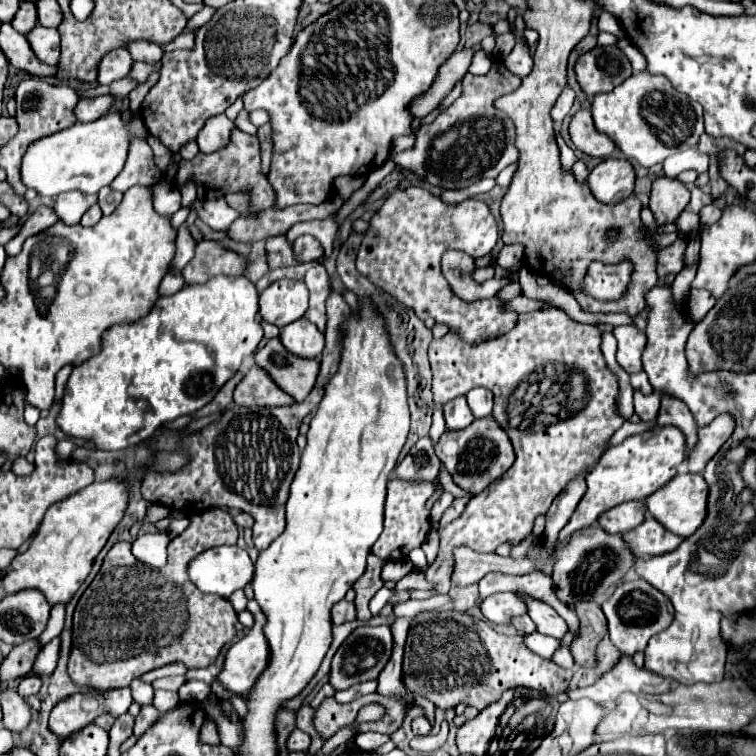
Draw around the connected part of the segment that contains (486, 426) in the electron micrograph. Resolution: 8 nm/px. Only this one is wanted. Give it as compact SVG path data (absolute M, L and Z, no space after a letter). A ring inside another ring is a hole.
M491 416L475 420L463 430L447 430L435 444L435 454L443 462L445 470L453 476L453 482L469 494L479 494L481 490L485 490L489 484L501 478L515 462L511 440Z

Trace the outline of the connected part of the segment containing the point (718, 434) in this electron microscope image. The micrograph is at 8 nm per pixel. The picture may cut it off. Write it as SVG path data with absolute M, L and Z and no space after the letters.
M729 412L719 414L711 424L699 430L699 442L689 454L689 472L701 474L707 462L719 452L719 448L727 442L727 438L735 430L735 420Z

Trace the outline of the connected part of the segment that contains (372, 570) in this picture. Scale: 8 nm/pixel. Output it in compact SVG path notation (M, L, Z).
M370 553L365 574L353 584L353 590L357 592L357 598L355 598L357 620L367 622L367 620L371 618L371 612L369 612L367 606L369 606L369 600L373 598L373 594L385 584L383 578L381 578L381 570L383 570L383 566L385 566L385 560Z

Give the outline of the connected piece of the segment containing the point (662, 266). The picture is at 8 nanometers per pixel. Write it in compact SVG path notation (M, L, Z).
M675 242L671 246L657 250L657 274L659 278L665 274L679 274L683 268L683 252L687 242Z

